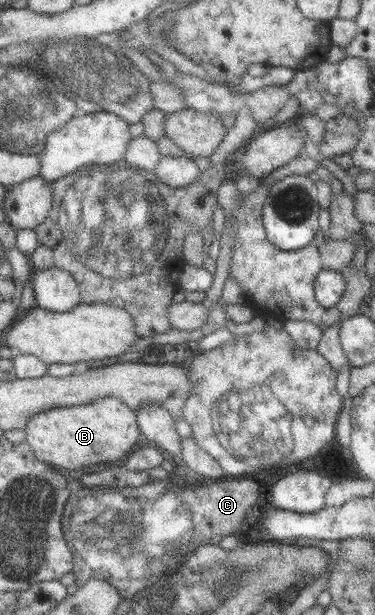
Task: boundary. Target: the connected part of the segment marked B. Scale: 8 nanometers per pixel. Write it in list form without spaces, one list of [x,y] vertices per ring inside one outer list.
[[[110,395],[86,404],[46,409],[32,415],[22,430],[25,431],[24,441],[35,459],[63,469],[79,469],[95,463],[121,463],[131,453],[140,435],[135,412]]]

